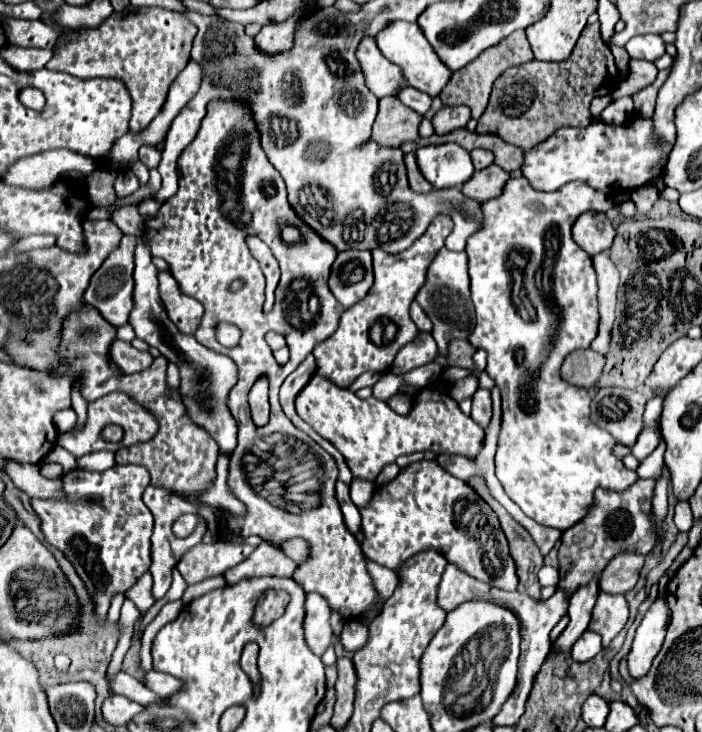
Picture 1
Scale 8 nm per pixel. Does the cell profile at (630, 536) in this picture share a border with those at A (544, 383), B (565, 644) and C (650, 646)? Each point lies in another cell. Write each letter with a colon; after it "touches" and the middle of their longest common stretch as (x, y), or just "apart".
A: touches (594, 501)
B: touches (583, 582)
C: apart

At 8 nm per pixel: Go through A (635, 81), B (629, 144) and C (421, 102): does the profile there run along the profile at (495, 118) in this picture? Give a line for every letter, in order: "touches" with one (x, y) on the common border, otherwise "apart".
A: touches (615, 86)
B: touches (558, 129)
C: apart

